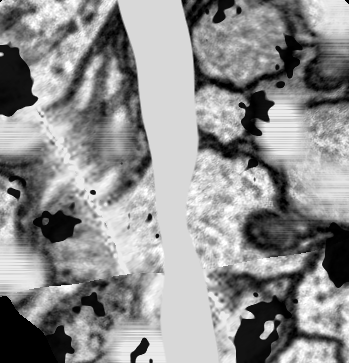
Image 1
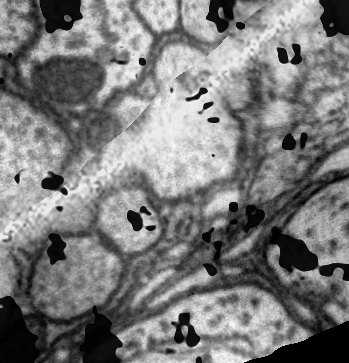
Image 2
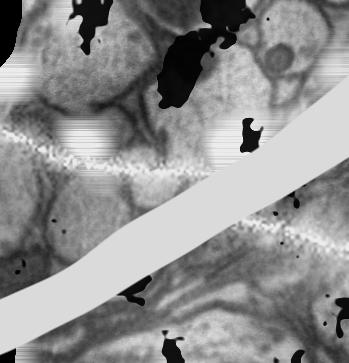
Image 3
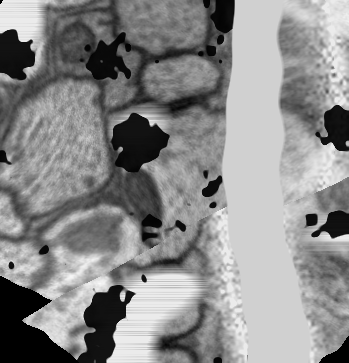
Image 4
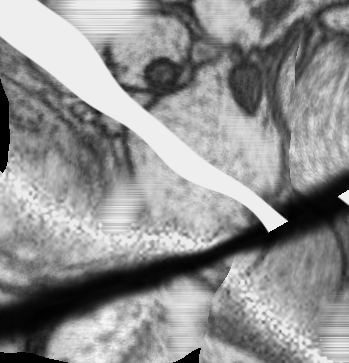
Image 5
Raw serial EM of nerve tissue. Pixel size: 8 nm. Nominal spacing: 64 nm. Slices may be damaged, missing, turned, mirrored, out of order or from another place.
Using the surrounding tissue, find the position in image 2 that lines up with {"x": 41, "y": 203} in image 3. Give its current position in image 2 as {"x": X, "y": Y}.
{"x": 23, "y": 280}

